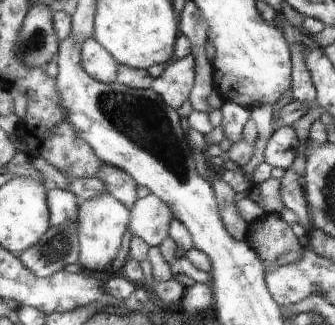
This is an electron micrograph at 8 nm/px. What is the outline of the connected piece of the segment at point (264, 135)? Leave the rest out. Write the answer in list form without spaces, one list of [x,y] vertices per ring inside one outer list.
[[[263,105],[262,107],[254,107],[250,109],[250,119],[256,123],[256,130],[258,131],[258,137],[254,144],[254,155],[246,165],[241,169],[248,181],[253,182],[253,171],[256,167],[265,161],[264,150],[267,145],[270,135],[272,135],[274,129],[272,129],[273,119],[273,105]]]

